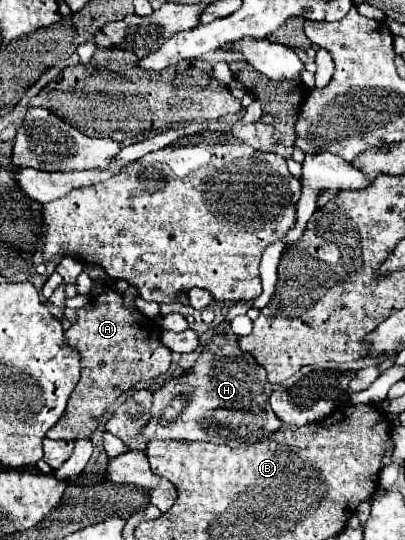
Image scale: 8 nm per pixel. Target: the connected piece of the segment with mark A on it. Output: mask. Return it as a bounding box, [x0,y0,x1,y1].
[47,281,171,439]

